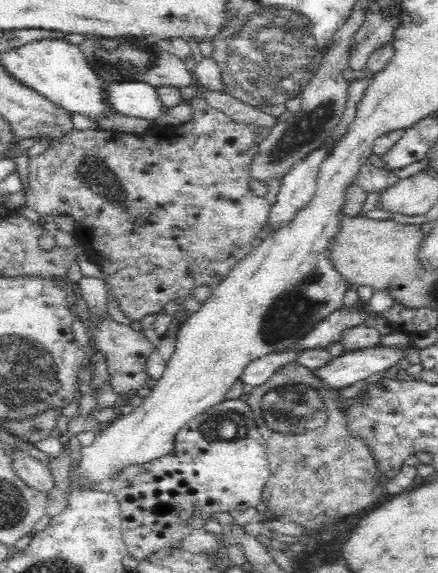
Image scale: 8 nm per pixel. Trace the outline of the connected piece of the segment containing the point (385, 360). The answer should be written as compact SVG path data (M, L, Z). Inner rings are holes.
M378 345L344 352L330 363L310 371L318 377L318 381L322 381L322 389L338 390L352 386L372 374L386 371L401 359L404 359L404 348L392 349Z

